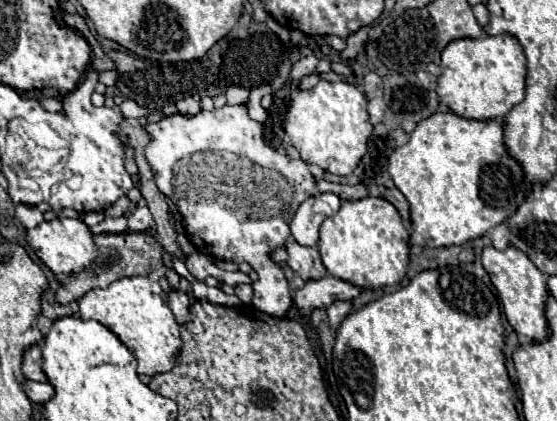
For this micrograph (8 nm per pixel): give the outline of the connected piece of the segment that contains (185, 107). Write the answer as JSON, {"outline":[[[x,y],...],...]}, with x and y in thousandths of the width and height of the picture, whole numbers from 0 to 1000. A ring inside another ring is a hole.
{"outline":[[[339,228],[339,233],[325,238],[325,242],[318,242],[318,261],[321,261],[325,271],[332,271],[332,276],[346,276],[346,271],[354,271],[354,266],[361,261],[361,247],[357,247],[357,238],[350,238],[346,228]]]}

